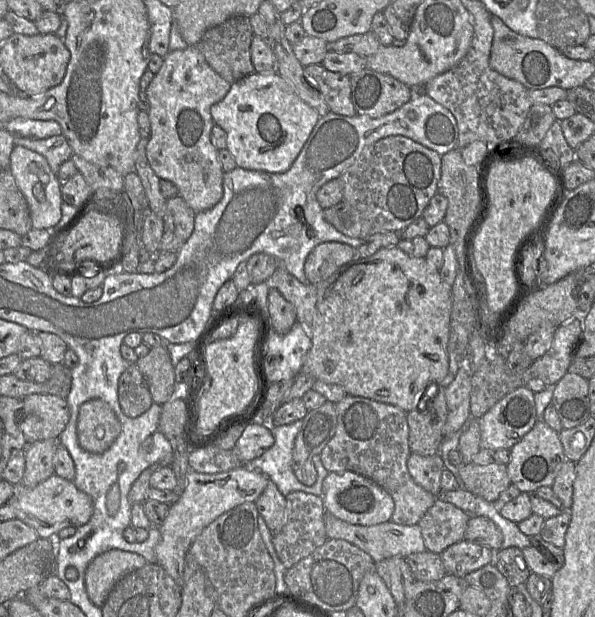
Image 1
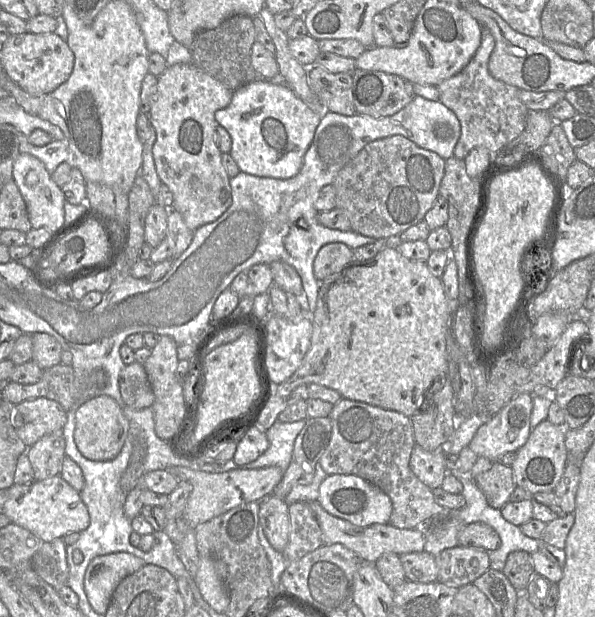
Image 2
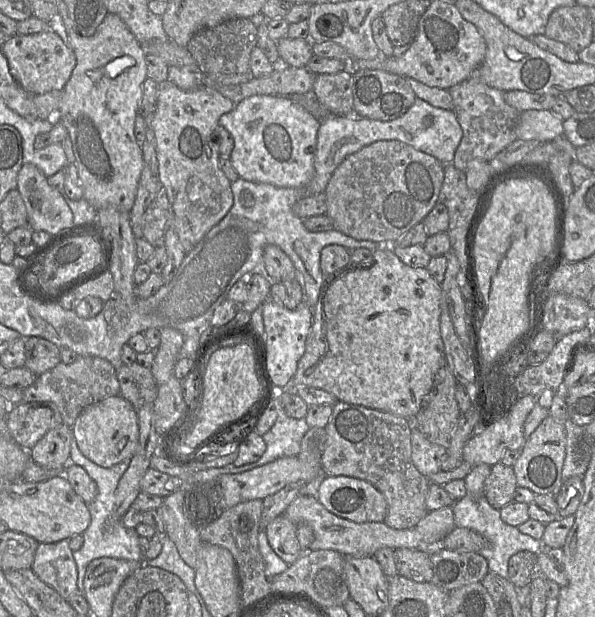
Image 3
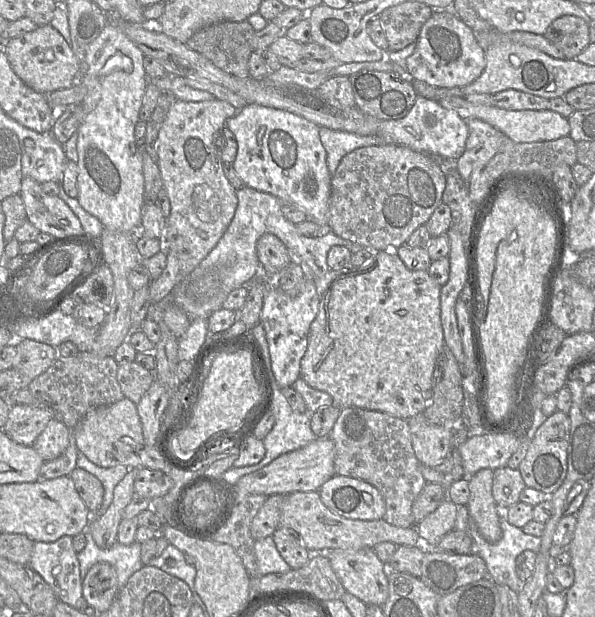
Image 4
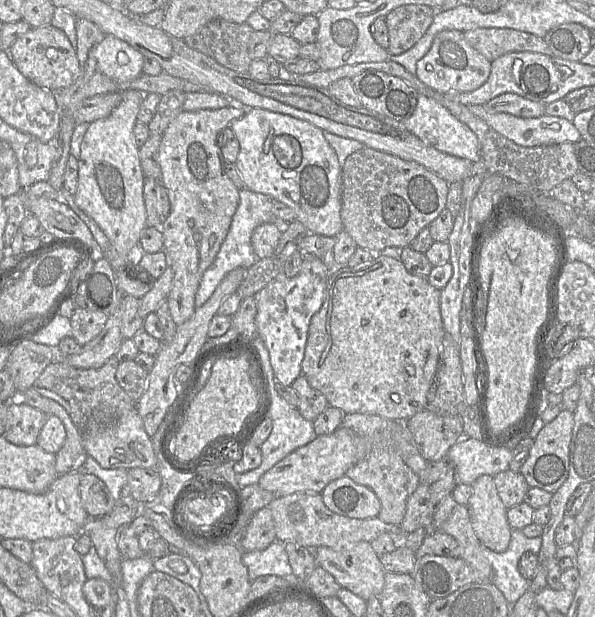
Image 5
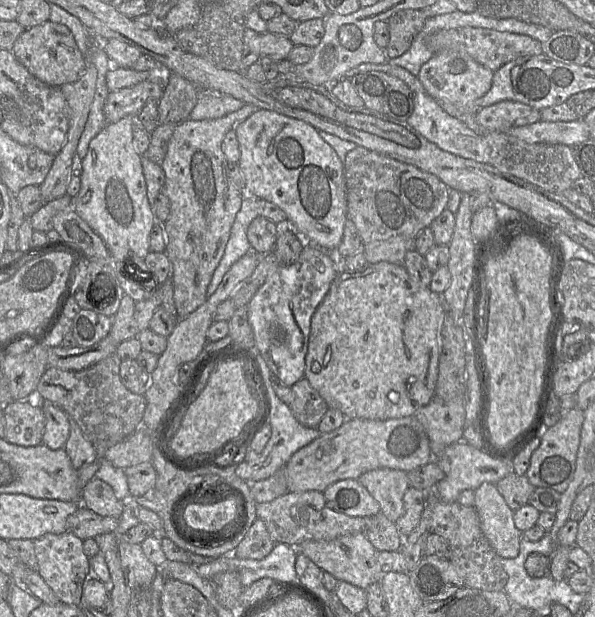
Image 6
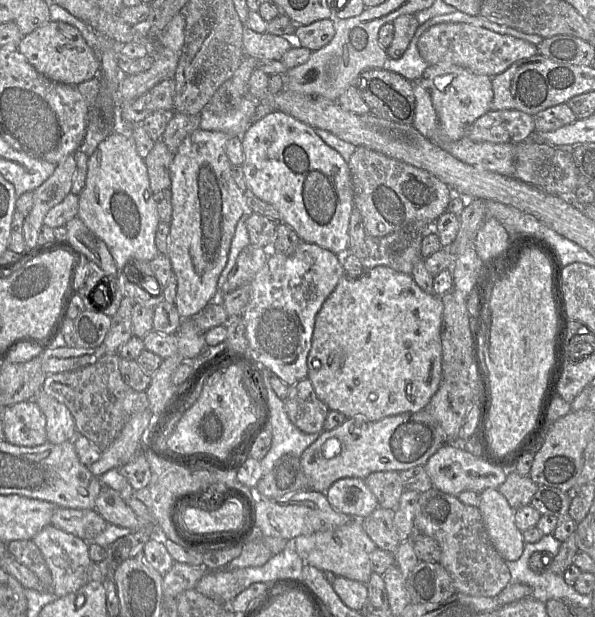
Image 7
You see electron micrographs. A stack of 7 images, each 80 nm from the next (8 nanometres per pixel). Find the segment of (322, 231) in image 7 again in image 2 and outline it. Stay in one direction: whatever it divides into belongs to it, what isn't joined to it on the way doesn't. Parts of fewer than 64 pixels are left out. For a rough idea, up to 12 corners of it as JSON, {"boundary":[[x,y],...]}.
{"boundary":[[257,78],[214,117],[240,172],[299,173],[321,114]]}

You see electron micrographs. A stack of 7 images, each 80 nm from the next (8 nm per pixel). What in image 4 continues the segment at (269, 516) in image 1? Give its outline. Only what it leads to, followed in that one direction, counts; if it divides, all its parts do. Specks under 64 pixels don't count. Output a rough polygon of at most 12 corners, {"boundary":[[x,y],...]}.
{"boundary":[[279,526],[272,538],[281,557],[293,570],[313,555],[297,534]]}

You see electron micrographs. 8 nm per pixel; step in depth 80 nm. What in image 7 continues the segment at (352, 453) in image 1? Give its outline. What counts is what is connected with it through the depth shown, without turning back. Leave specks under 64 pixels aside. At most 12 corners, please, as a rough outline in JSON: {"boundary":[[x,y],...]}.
{"boundary":[[381,471],[364,481],[379,506],[396,510],[405,491],[401,471]]}

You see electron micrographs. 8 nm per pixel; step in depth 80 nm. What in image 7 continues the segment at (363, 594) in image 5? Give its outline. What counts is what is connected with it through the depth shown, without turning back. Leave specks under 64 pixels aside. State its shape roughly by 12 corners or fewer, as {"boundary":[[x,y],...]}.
{"boundary":[[363,519],[298,536],[291,546],[323,572],[367,583],[377,546]]}

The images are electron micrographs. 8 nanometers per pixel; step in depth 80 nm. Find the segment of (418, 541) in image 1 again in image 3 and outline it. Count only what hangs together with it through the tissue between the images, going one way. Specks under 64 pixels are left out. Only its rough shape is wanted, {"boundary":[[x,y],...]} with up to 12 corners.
{"boundary":[[298,495],[282,514],[314,533],[310,551],[368,557],[417,549],[415,528],[356,523]]}

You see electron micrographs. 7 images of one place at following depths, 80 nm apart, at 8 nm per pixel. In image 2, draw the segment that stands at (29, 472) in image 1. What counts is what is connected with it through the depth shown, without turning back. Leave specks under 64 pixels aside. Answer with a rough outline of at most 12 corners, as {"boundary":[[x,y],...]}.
{"boundary":[[62,430],[26,452],[35,481],[59,475],[65,454]]}

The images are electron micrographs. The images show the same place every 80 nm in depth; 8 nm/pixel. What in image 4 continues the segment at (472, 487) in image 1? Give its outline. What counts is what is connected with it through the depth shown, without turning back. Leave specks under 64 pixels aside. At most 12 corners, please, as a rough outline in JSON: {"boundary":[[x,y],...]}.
{"boundary":[[518,469],[494,470],[492,493],[503,510],[520,501],[526,485]]}

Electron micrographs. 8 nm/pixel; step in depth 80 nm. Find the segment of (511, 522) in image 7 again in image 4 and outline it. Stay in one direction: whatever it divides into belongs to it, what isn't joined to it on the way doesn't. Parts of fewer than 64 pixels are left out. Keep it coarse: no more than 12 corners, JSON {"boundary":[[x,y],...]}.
{"boundary":[[494,470],[469,478],[468,510],[481,536],[502,538]]}

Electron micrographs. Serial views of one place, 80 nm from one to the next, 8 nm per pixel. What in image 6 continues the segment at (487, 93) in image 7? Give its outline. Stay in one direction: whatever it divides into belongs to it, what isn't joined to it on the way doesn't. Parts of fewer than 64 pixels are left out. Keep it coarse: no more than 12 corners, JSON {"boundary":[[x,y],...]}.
{"boundary":[[443,50],[417,77],[433,99],[462,108],[491,88],[492,70]]}

